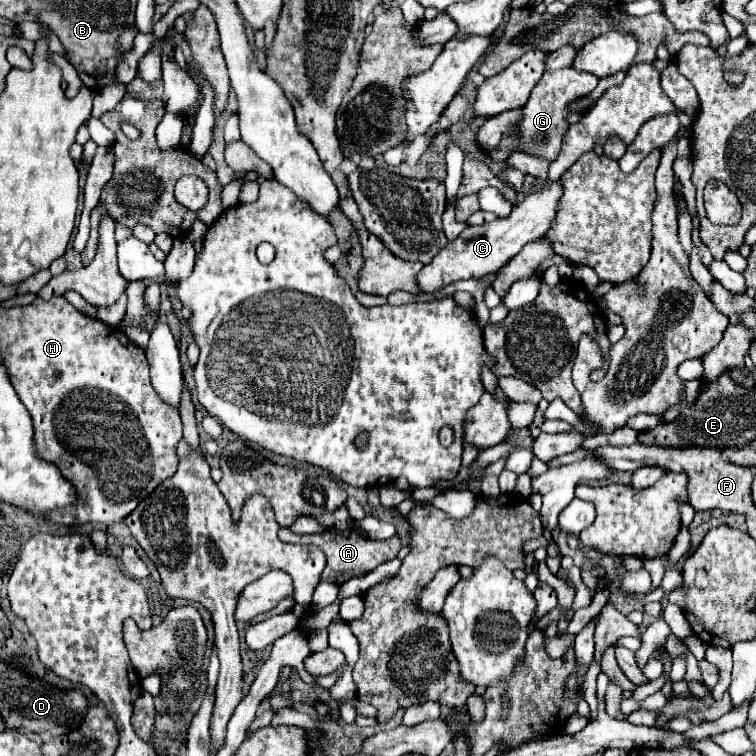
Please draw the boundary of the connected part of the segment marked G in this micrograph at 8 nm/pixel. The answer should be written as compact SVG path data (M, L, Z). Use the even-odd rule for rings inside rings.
M570 67L556 69L554 73L544 73L544 77L532 89L528 103L522 107L522 115L518 121L518 145L516 145L518 149L516 151L532 155L532 157L542 157L548 163L552 163L558 157L562 139L570 127L570 123L566 121L570 113L570 105L576 99L586 97L596 85L598 85L598 79L590 77L590 73L578 73L576 69L570 69Z

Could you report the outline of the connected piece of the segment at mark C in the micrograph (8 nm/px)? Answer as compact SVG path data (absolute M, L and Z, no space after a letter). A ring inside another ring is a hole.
M544 183L542 189L526 195L520 203L514 205L514 211L506 219L496 219L488 225L482 227L468 227L462 237L456 241L450 241L442 253L438 253L424 269L418 273L416 283L420 293L434 293L446 285L452 285L462 279L478 279L488 273L498 271L504 267L512 257L520 253L520 249L544 237L544 233L550 229L550 223L556 217L556 207L558 207L558 197L562 197L562 185L558 183Z

